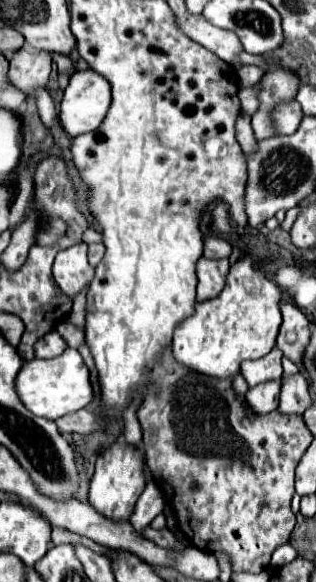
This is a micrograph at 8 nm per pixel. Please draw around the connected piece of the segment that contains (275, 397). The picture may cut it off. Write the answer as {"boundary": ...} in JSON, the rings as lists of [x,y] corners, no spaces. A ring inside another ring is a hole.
{"boundary":[[[279,380],[249,388],[249,392],[245,394],[247,404],[255,414],[271,414],[279,406],[279,388],[281,388]]]}

